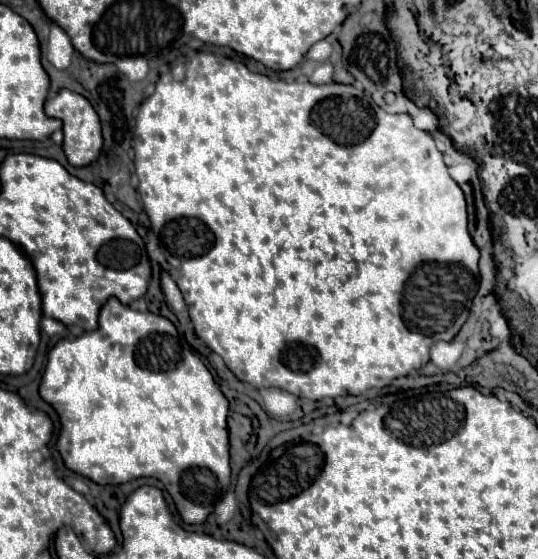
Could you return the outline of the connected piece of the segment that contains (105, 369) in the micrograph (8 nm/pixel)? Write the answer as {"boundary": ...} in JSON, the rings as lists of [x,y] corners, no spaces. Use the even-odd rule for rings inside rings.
{"boundary":[[[110,298],[100,312],[100,326],[96,330],[86,332],[86,334],[82,334],[74,340],[64,338],[52,348],[52,352],[48,356],[46,372],[42,376],[40,396],[48,404],[52,404],[60,414],[62,436],[58,440],[58,450],[64,458],[64,464],[70,470],[84,474],[98,484],[122,484],[140,478],[140,476],[154,476],[166,486],[166,490],[170,492],[170,496],[176,502],[176,508],[178,508],[182,520],[188,522],[188,524],[204,522],[212,514],[214,504],[230,488],[230,442],[228,442],[228,410],[230,410],[230,404],[228,404],[228,398],[216,386],[214,376],[210,374],[210,370],[202,362],[202,358],[186,342],[182,342],[176,326],[164,316],[156,316],[152,312],[138,312],[138,310],[132,310],[130,306],[120,304],[118,298]]]}

